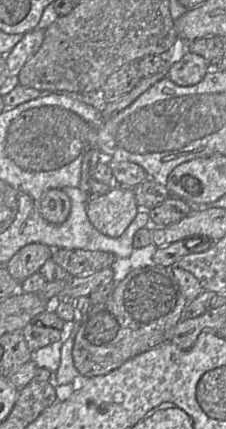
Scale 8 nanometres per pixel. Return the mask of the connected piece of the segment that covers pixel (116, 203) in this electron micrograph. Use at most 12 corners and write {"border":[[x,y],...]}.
{"border":[[119,185],[87,202],[91,224],[112,238],[139,210],[133,189]]}

